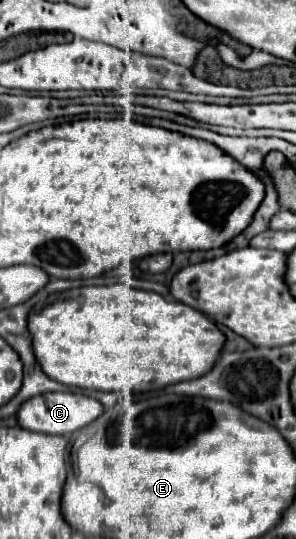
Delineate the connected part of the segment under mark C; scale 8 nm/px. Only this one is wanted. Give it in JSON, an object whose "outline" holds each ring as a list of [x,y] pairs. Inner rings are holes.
{"outline":[[[43,393],[43,395],[33,397],[31,401],[25,401],[25,405],[21,405],[21,409],[17,413],[17,419],[23,429],[69,437],[77,429],[93,423],[97,417],[101,417],[101,413],[103,413],[103,405],[97,399],[91,399],[87,395],[81,395],[81,393]]]}

